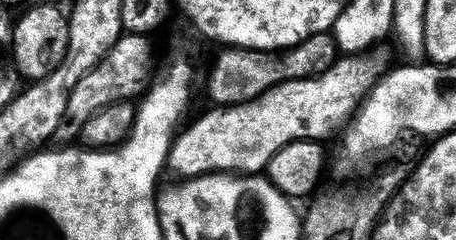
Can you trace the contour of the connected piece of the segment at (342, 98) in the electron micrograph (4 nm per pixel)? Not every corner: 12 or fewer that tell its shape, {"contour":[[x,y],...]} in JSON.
{"contour":[[378,52],[247,104],[173,139],[168,169],[257,176],[292,142],[352,123],[386,73]]}

